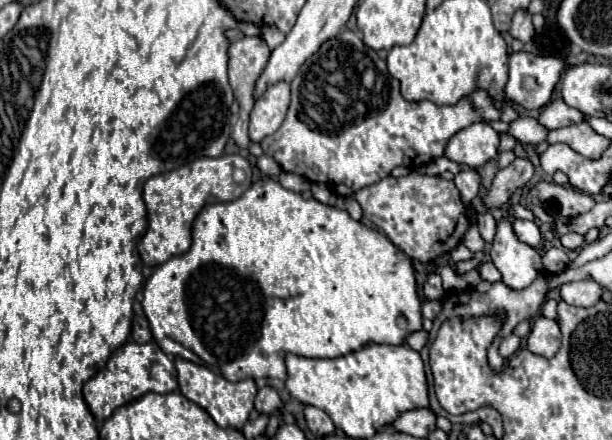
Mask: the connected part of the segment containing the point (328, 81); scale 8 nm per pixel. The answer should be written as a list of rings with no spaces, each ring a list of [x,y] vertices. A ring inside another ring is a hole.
[[[345,29],[335,39],[329,39],[321,49],[309,57],[297,77],[291,81],[291,105],[283,125],[269,137],[261,141],[263,153],[273,157],[279,167],[287,173],[295,173],[307,181],[347,185],[351,191],[359,191],[375,181],[387,177],[395,167],[413,167],[427,165],[433,159],[443,157],[449,139],[477,121],[497,121],[501,109],[493,105],[491,95],[485,89],[475,89],[471,95],[459,99],[455,105],[435,105],[431,101],[407,101],[399,91],[399,81],[393,79],[387,71],[385,61],[379,55],[363,45],[363,41],[349,29]],[[365,69],[373,69],[373,91],[363,87]]]

